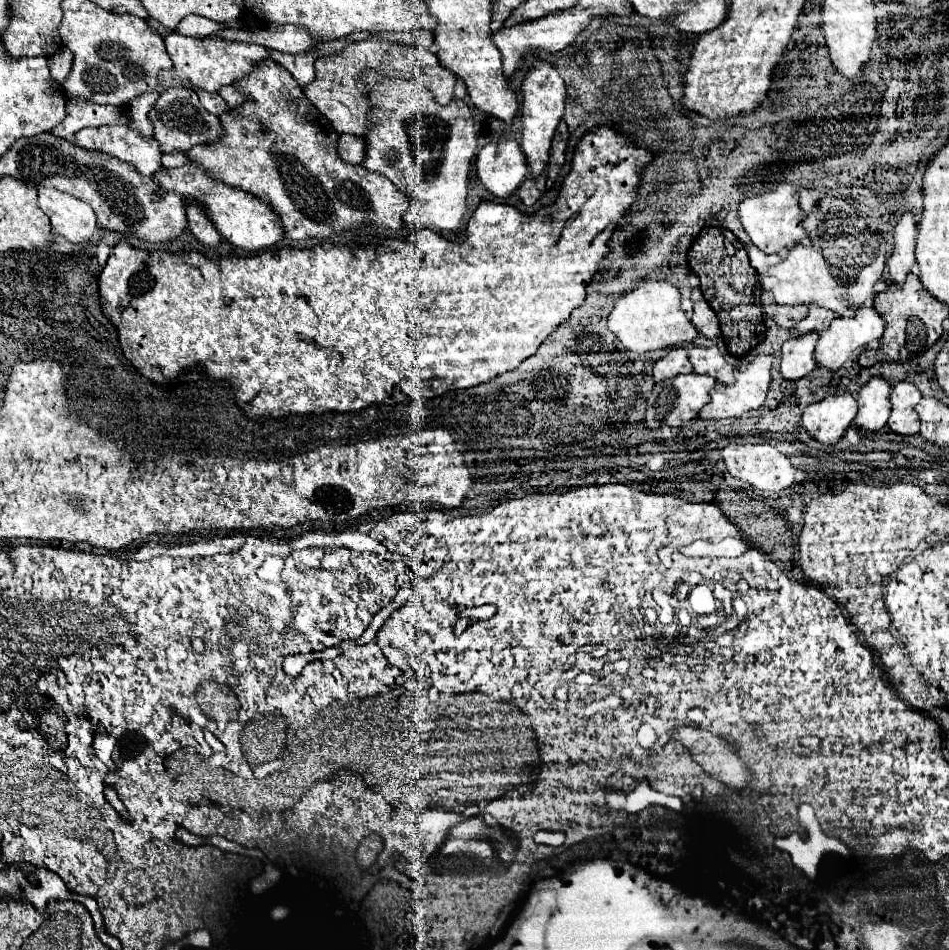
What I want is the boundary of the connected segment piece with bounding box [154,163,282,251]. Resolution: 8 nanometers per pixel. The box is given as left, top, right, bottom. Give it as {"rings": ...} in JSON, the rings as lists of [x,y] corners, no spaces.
{"rings":[[[184,165],[178,169],[160,169],[154,173],[154,179],[160,187],[168,191],[180,193],[184,199],[196,199],[206,207],[208,217],[216,225],[216,229],[236,247],[256,251],[272,247],[282,239],[282,225],[278,225],[278,213],[266,205],[266,201],[258,201],[258,197],[250,197],[250,193],[242,193],[242,189],[230,189],[222,185],[222,181],[210,181],[198,165]]]}

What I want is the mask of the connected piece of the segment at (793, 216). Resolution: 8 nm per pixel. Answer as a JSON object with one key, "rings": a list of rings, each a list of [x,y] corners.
{"rings":[[[776,183],[768,193],[742,199],[738,205],[738,215],[752,243],[764,253],[778,253],[780,249],[790,247],[794,243],[802,243],[802,245],[810,243],[806,231],[802,229],[802,225],[798,225],[804,213],[800,211],[798,205],[798,193],[790,183]]]}

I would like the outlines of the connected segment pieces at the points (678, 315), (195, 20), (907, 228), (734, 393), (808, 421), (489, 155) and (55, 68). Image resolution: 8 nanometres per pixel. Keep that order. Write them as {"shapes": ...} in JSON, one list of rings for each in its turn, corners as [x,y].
{"shapes":[[[[650,279],[638,289],[620,295],[608,315],[608,329],[618,337],[618,341],[636,353],[646,353],[652,349],[674,347],[690,343],[698,333],[690,323],[686,313],[680,309],[680,291],[676,285],[664,279]]],[[[190,15],[190,17],[184,17],[180,21],[180,25],[176,27],[178,33],[182,35],[188,35],[188,37],[210,37],[210,35],[218,35],[226,29],[224,23],[218,23],[218,21],[210,21],[206,17],[198,17],[198,15]]],[[[904,213],[900,221],[896,223],[894,231],[894,249],[888,257],[888,273],[890,281],[896,281],[898,285],[904,283],[906,275],[910,273],[912,265],[916,263],[914,247],[916,247],[916,213]]],[[[756,355],[744,371],[738,373],[734,385],[718,383],[712,389],[712,401],[700,409],[704,419],[738,417],[750,409],[764,405],[766,391],[770,385],[772,355]]],[[[832,393],[822,401],[810,403],[802,415],[802,427],[810,437],[824,445],[836,443],[856,417],[858,401],[852,393]]],[[[500,137],[480,149],[476,171],[490,193],[496,197],[508,197],[526,179],[526,159],[514,139]]],[[[70,49],[58,51],[48,61],[50,61],[50,73],[52,73],[52,77],[58,83],[64,83],[66,77],[68,77],[68,73],[70,73],[70,67],[72,67],[72,53],[70,53]]]]}

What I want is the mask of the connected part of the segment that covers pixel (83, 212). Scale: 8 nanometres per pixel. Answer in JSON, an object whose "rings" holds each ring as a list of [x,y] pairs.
{"rings":[[[38,189],[38,205],[50,217],[52,229],[72,243],[88,243],[96,233],[98,219],[92,207],[60,189]]]}

